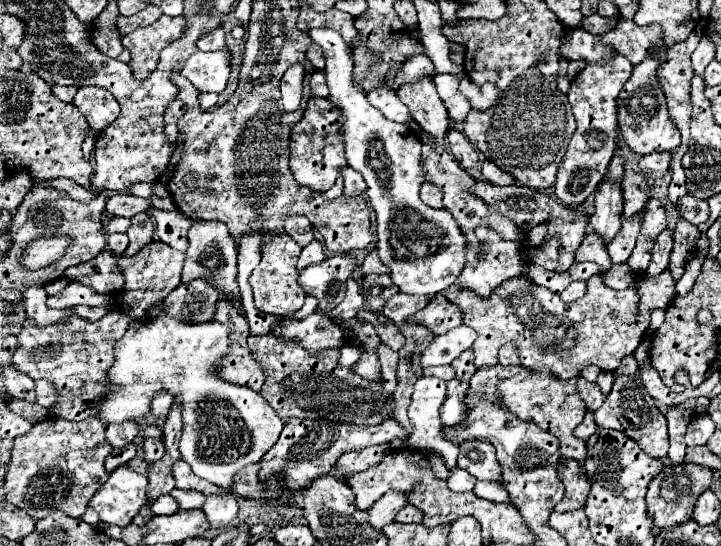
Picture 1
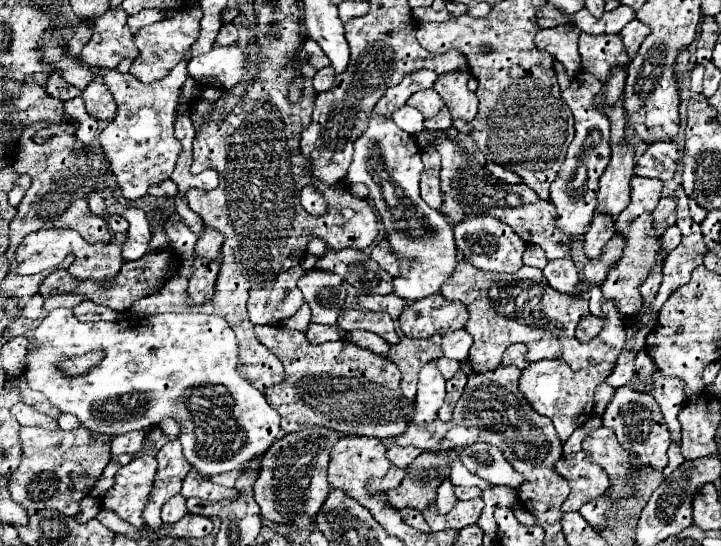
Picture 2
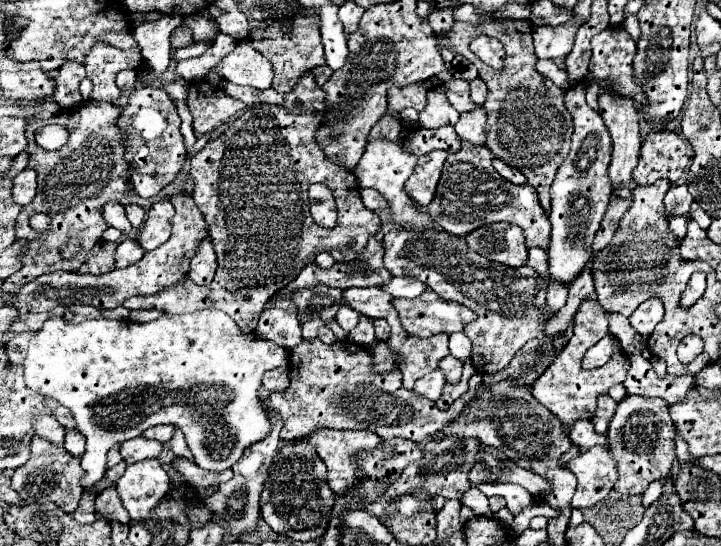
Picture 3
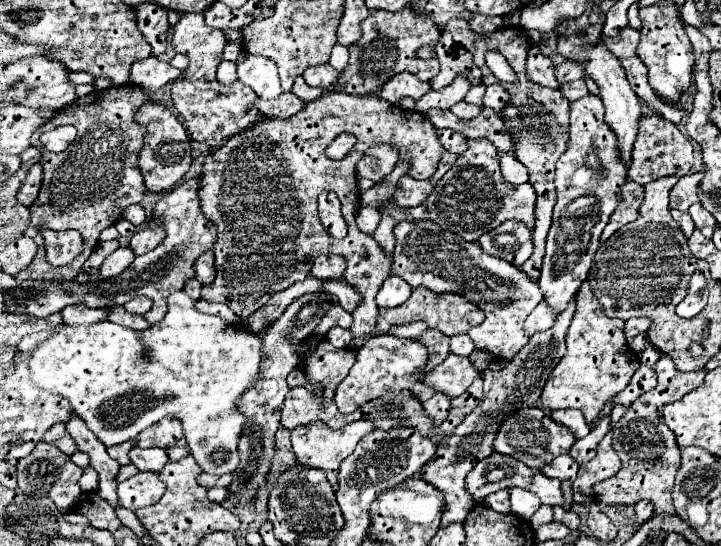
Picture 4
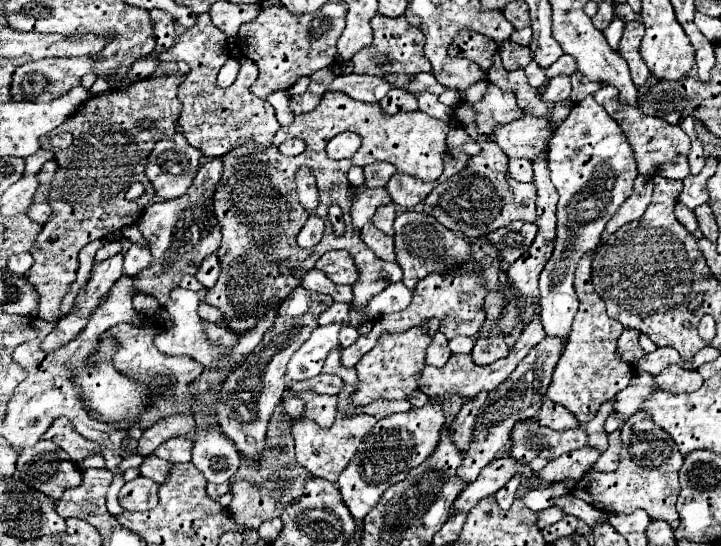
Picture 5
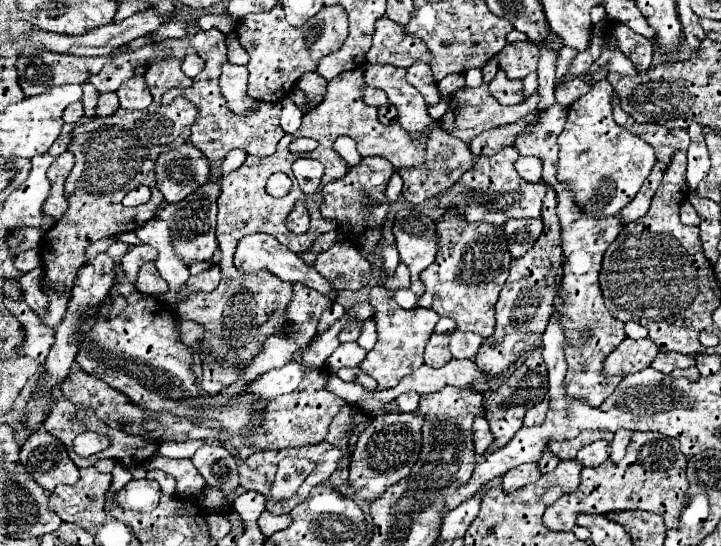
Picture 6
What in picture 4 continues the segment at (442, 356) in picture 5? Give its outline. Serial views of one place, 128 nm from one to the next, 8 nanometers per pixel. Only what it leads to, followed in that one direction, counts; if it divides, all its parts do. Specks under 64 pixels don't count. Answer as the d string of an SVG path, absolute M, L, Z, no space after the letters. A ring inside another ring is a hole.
M438 329L426 330L420 338L420 342L428 348L428 366L424 372L430 372L438 364L442 364L446 360L446 356L450 354L450 338L440 334Z

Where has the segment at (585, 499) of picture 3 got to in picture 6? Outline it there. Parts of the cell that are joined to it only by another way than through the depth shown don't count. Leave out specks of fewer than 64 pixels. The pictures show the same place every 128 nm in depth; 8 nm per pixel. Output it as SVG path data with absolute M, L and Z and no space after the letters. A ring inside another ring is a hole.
M620 430L614 434L614 440L612 440L612 454L610 454L610 460L612 462L618 462L624 454L626 454L626 446L632 438L632 430Z

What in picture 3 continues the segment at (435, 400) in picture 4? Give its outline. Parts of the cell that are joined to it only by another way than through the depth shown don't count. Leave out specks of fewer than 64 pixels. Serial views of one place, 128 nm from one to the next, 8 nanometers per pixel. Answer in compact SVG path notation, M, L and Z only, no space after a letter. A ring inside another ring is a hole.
M466 362L464 368L470 368L470 372L466 372L466 374L462 376L460 384L446 384L446 386L444 386L442 396L436 400L436 406L438 406L438 408L448 408L458 396L462 396L462 394L468 390L468 380L470 380L472 374L476 374L476 368L472 368L470 362Z

